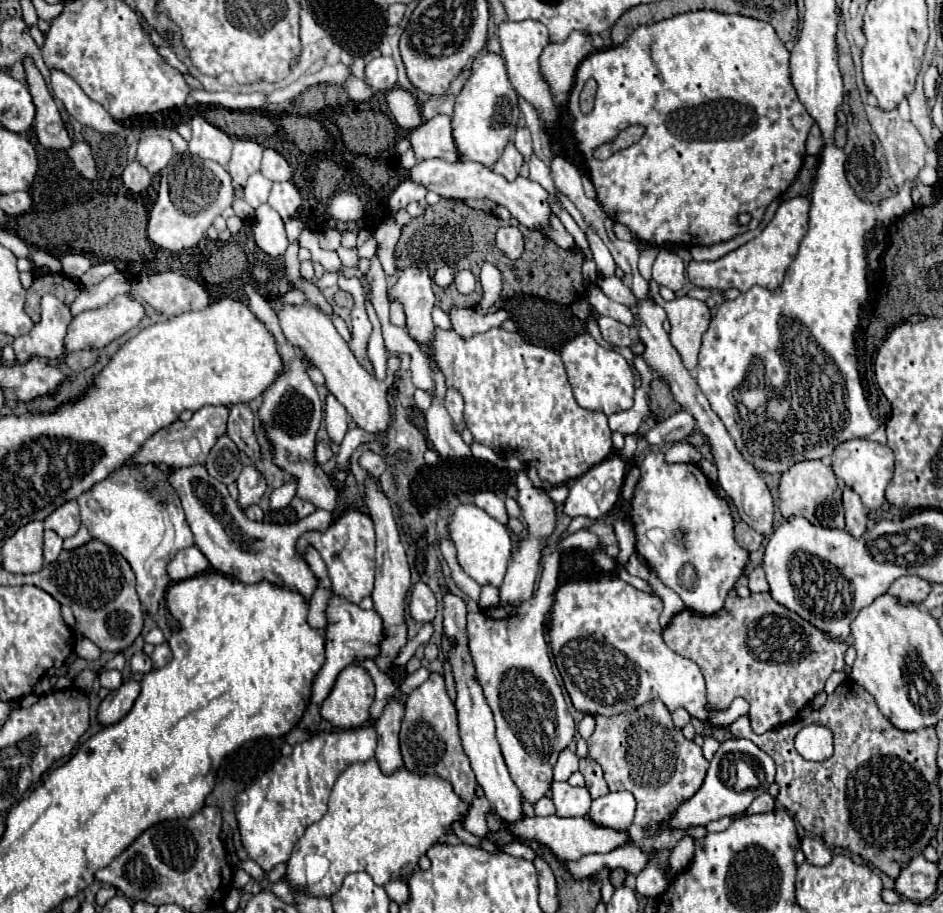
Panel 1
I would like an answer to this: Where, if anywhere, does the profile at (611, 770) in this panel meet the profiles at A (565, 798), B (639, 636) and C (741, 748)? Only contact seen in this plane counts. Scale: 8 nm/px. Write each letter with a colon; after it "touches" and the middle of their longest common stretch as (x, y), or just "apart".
A: apart
B: touches (635, 708)
C: touches (685, 801)

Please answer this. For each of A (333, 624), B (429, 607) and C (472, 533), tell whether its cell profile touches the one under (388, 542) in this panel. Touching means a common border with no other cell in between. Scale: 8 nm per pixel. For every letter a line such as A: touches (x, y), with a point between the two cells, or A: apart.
A: touches (383, 629)
B: touches (408, 593)
C: apart

